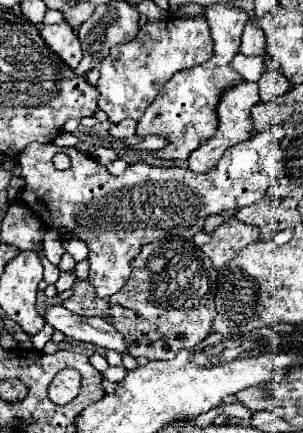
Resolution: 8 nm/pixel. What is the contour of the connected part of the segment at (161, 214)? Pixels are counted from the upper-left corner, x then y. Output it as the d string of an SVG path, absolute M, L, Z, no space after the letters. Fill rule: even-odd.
M282 126L256 134L250 140L228 148L220 164L208 174L194 174L188 168L130 164L122 176L108 174L106 166L74 148L32 142L18 156L22 170L20 178L26 182L22 200L48 228L56 228L60 238L86 242L94 256L94 264L90 264L90 284L94 286L96 296L108 298L126 284L132 260L140 254L144 244L172 236L192 240L196 232L204 230L208 216L262 200L270 186L270 178L262 170L260 162L270 152L272 144L278 144L282 138ZM58 152L70 156L72 166L68 170L54 168L52 158Z

